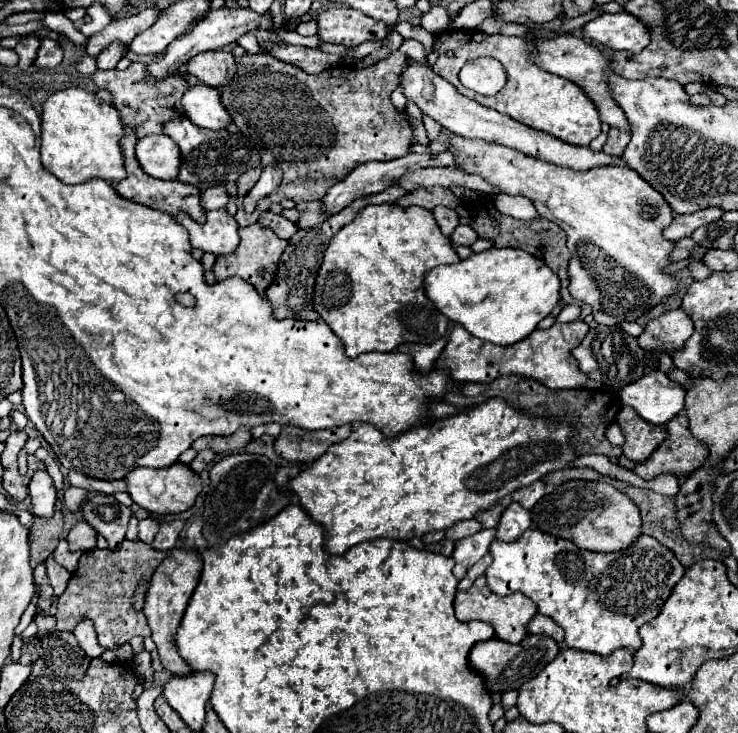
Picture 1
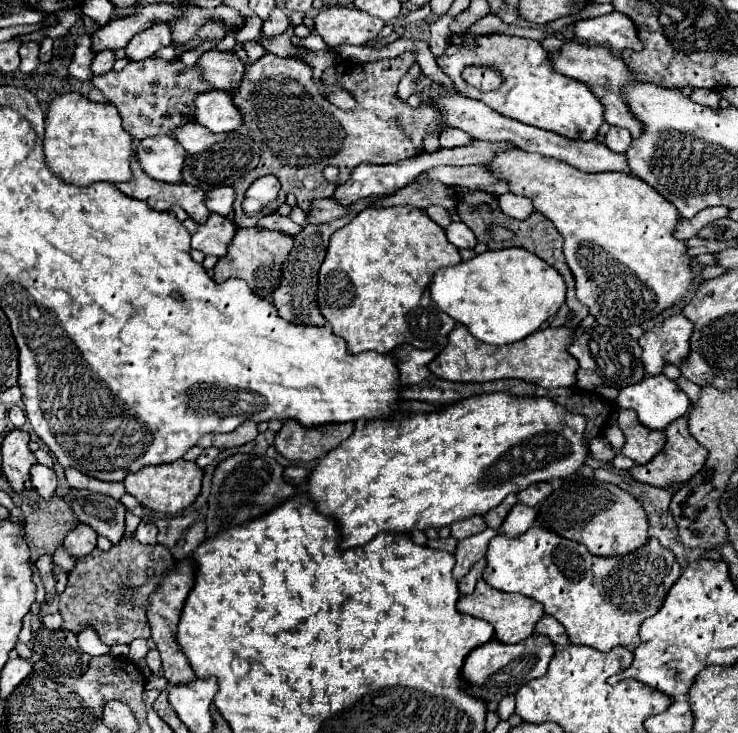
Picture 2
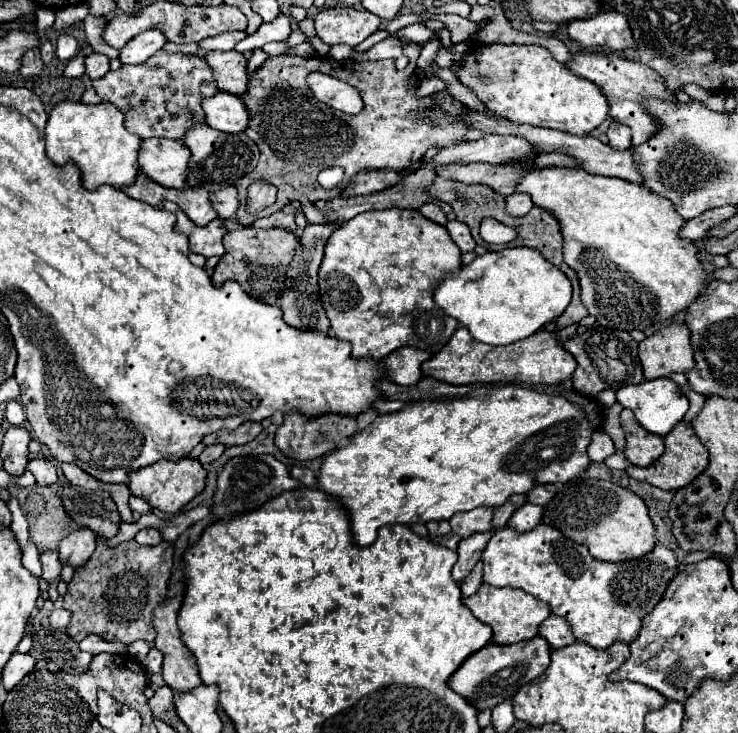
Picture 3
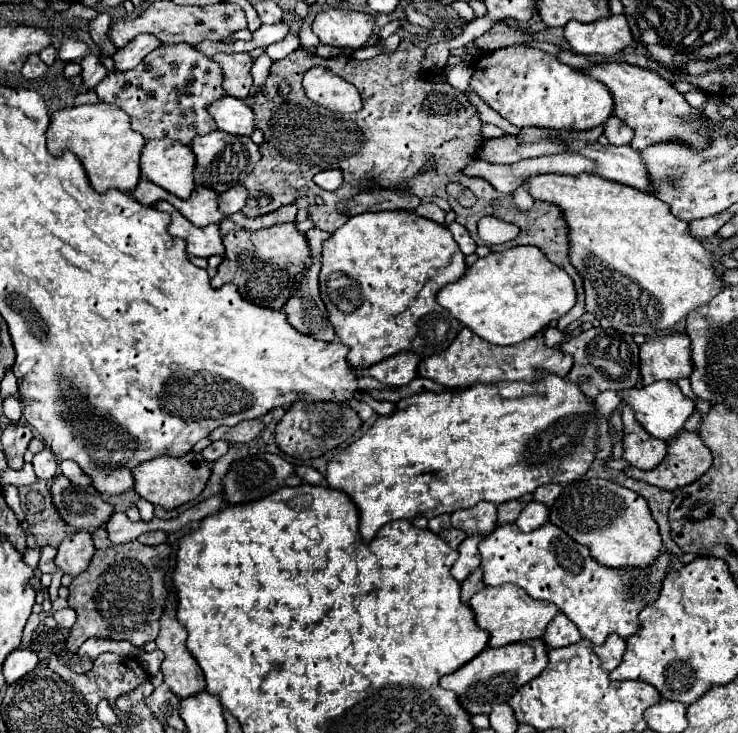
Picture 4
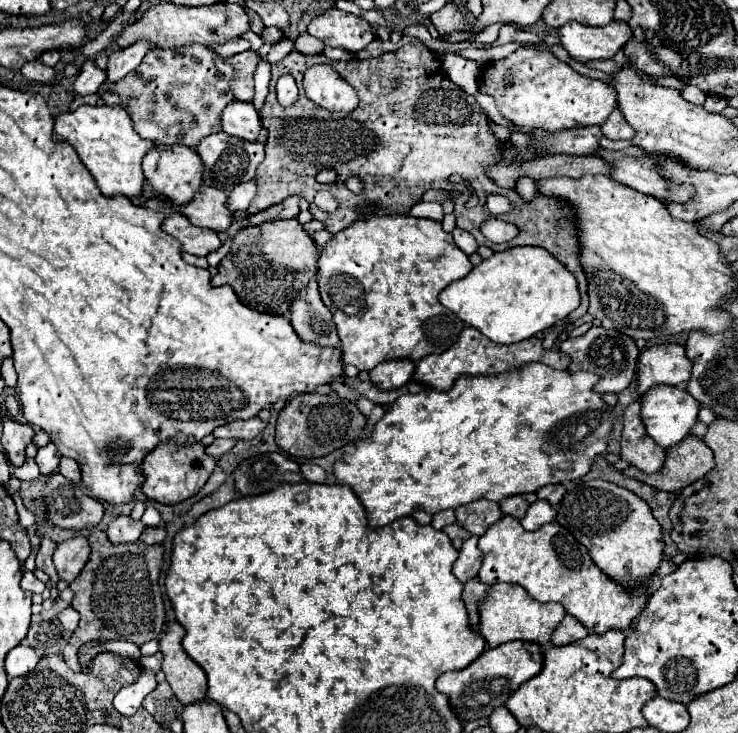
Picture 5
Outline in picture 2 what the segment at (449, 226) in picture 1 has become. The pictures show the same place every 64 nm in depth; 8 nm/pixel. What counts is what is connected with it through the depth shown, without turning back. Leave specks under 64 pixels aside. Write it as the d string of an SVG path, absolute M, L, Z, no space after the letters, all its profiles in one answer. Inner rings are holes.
M430 206L430 208L426 210L426 214L428 214L436 224L440 224L440 228L444 228L444 230L446 230L446 228L450 226L450 222L452 222L448 210L442 208L442 206Z

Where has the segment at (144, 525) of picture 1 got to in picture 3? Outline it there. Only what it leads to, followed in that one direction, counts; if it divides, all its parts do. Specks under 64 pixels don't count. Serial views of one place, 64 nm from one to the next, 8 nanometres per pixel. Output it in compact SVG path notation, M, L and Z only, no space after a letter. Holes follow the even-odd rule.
M144 528L144 530L140 530L140 532L136 534L134 540L136 540L138 544L144 544L144 546L156 546L156 544L162 542L162 536L160 536L160 532L158 532L156 528Z

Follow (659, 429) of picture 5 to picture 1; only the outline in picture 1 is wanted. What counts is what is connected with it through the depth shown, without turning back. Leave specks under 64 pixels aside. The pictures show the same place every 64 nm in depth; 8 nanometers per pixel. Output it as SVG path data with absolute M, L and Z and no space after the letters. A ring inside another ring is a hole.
M650 370L640 380L626 384L618 398L624 406L636 408L636 412L650 424L666 424L684 410L684 388L672 382L662 370Z

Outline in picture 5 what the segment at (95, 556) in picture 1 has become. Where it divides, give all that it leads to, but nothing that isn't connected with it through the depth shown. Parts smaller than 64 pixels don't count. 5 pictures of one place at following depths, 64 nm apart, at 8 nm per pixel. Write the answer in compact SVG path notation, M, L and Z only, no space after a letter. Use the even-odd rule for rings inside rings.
M94 530L90 534L92 554L80 576L70 584L74 592L72 608L80 614L80 624L72 632L66 648L64 660L76 673L81 673L81 665L76 658L78 648L90 640L130 640L142 646L148 640L160 636L164 626L164 600L162 592L150 592L148 584L156 584L160 580L160 570L164 564L164 546L162 544L112 544L102 530Z

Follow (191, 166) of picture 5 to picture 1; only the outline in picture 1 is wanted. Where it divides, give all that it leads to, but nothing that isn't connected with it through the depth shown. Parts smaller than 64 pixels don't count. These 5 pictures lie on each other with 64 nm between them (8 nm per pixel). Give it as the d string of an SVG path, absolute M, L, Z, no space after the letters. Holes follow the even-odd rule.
M152 134L144 136L136 142L136 158L144 172L156 176L160 180L174 180L178 176L180 166L180 148L170 136Z

